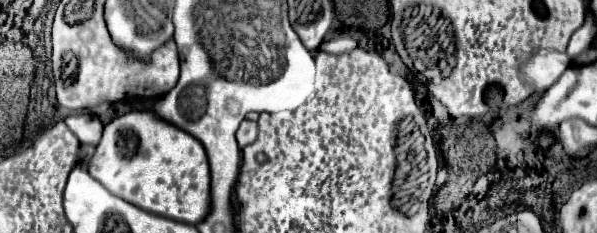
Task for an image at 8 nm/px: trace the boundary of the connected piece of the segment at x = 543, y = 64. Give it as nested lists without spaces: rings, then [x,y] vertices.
[[[543,49],[521,67],[521,75],[529,85],[535,87],[535,93],[541,93],[549,89],[569,65],[571,59],[567,53]]]

